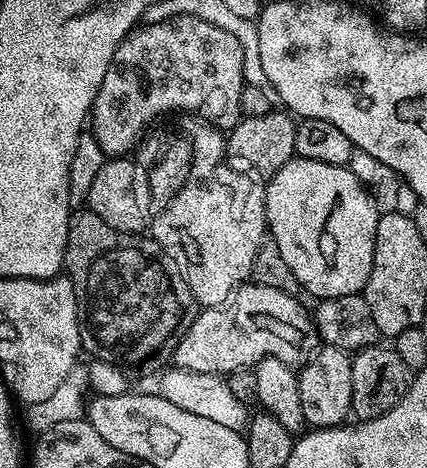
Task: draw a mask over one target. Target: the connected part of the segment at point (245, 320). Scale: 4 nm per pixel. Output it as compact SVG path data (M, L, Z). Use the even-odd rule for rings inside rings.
M257 283L239 285L234 290L234 296L226 304L203 308L202 314L191 325L189 322L185 326L184 332L173 346L173 349L175 348L173 364L179 369L219 375L229 375L235 373L237 369L253 369L265 357L275 357L291 367L301 366L309 361L315 350L319 348L320 338L311 310L305 309L297 301L298 299L295 294L276 291L276 287L264 287Z

